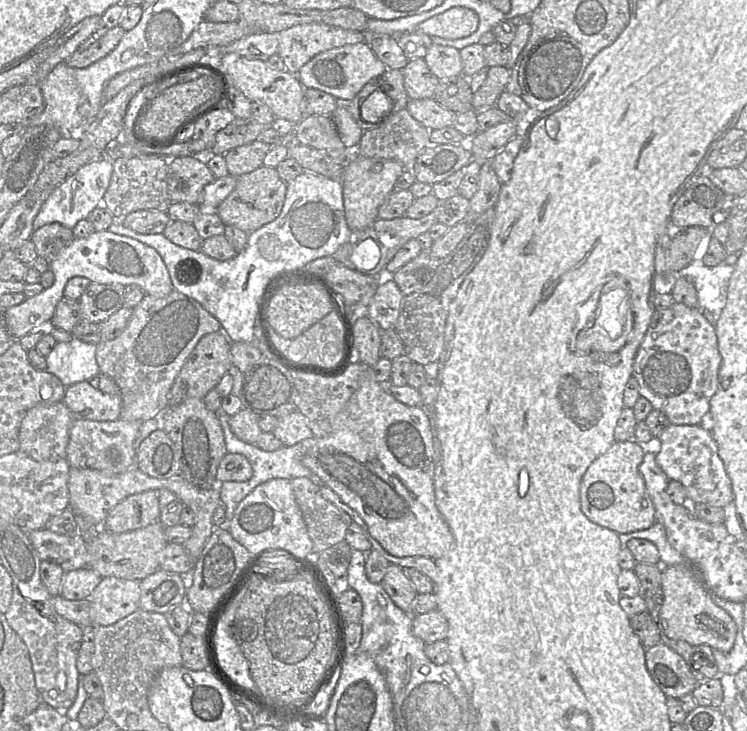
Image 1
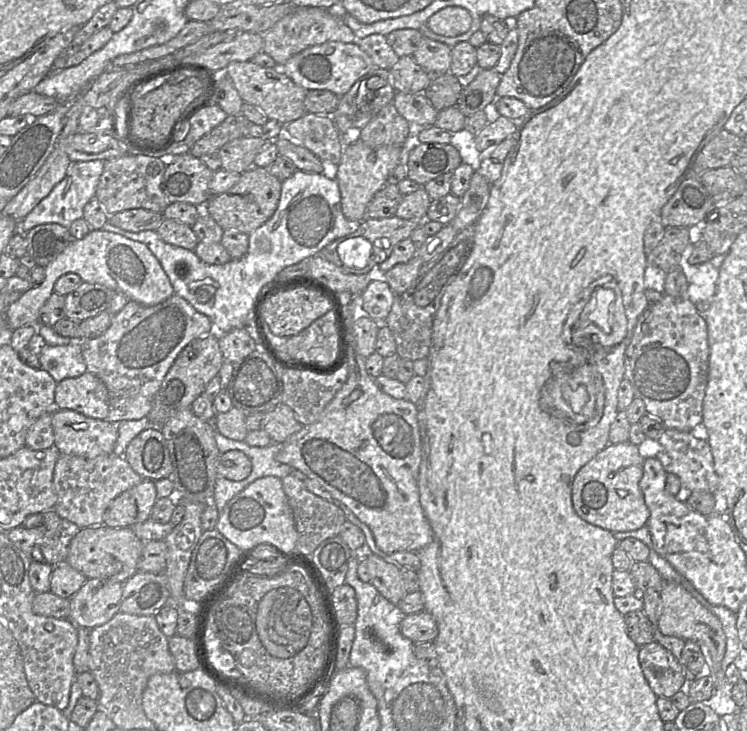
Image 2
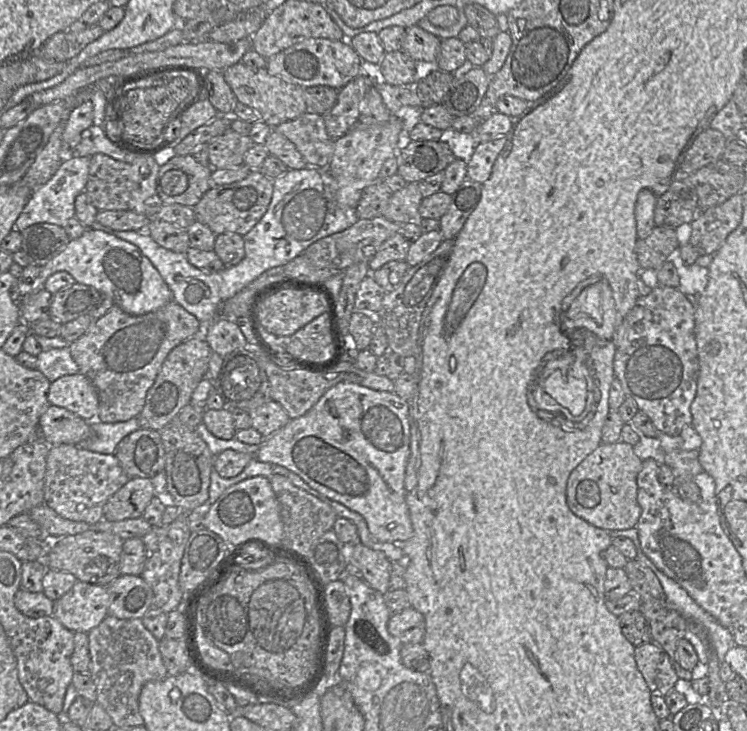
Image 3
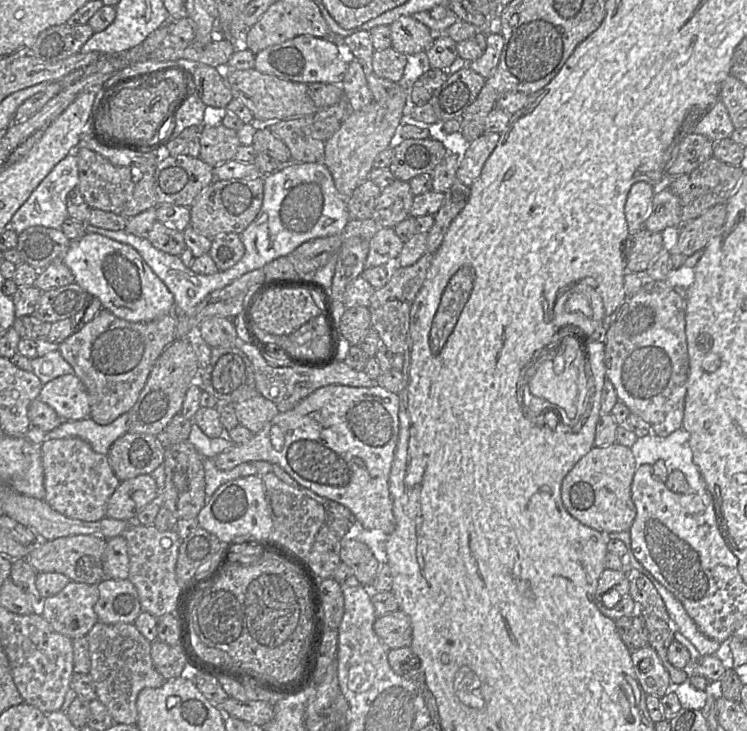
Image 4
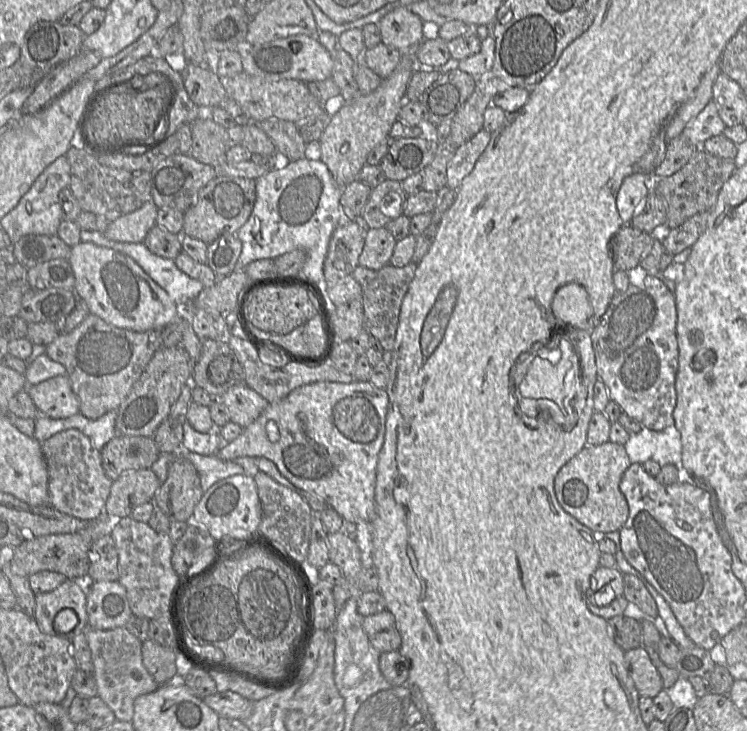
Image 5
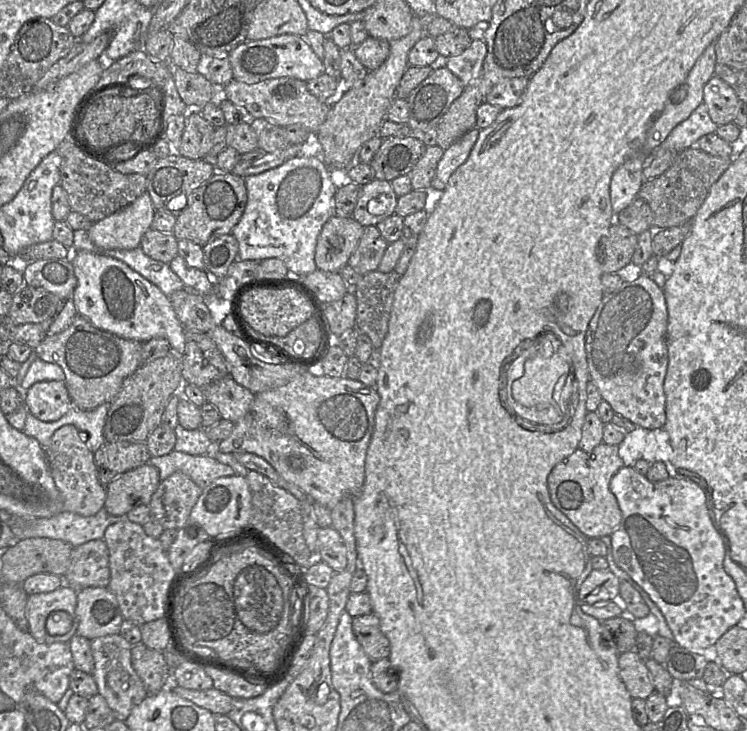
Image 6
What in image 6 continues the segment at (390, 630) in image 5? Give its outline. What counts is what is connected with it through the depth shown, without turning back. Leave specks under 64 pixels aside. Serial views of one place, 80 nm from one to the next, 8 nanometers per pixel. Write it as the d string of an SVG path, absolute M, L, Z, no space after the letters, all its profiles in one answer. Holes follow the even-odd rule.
M371 613L353 617L353 633L372 662L390 655L390 642L380 628L379 618Z

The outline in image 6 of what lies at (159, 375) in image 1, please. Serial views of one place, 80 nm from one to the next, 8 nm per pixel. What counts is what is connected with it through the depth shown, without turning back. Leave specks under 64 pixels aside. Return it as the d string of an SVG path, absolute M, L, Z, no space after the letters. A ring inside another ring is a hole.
M77 314L67 329L47 335L33 350L38 358L56 363L63 369L74 406L88 411L109 403L120 391L124 381L142 365L141 347L142 342L99 329L87 318Z

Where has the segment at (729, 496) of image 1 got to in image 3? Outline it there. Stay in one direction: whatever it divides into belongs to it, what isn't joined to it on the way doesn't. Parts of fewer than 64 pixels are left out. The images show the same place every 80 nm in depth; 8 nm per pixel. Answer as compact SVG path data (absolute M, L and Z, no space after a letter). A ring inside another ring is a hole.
M658 432L657 438L665 452L663 463L672 469L676 477L693 478L704 471L699 461L699 451L682 449L683 439L680 435Z

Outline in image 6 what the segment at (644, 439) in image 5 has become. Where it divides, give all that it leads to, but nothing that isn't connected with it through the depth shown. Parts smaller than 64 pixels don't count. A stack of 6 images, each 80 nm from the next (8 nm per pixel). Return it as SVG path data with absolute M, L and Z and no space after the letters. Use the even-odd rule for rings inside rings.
M637 426L625 434L618 446L618 453L624 466L633 467L639 459L654 462L670 463L672 447L668 432L662 427L646 429Z

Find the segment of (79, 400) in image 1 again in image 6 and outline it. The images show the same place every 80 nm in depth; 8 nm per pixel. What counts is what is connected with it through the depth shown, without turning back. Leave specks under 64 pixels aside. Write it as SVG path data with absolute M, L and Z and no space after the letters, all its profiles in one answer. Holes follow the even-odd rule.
M58 380L34 383L23 391L23 405L30 414L45 422L57 421L74 406L66 383Z

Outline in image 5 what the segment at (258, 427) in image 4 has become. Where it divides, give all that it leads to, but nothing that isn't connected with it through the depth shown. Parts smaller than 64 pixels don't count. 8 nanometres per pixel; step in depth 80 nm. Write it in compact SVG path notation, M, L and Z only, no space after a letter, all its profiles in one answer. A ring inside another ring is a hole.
M236 384L223 393L219 400L226 406L230 421L245 428L255 421L269 402L246 384Z

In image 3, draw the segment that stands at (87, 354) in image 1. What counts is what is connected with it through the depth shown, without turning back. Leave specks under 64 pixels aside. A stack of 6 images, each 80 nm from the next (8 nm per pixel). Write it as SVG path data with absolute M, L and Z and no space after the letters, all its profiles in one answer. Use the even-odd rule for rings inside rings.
M68 347L43 350L36 357L36 369L42 372L50 382L54 382L61 376L80 372Z

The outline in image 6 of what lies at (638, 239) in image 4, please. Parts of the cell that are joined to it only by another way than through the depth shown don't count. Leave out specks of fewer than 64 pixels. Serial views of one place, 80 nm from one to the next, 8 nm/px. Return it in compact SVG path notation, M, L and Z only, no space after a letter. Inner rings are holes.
M614 221L597 247L603 273L616 273L632 262L636 245L637 234Z

